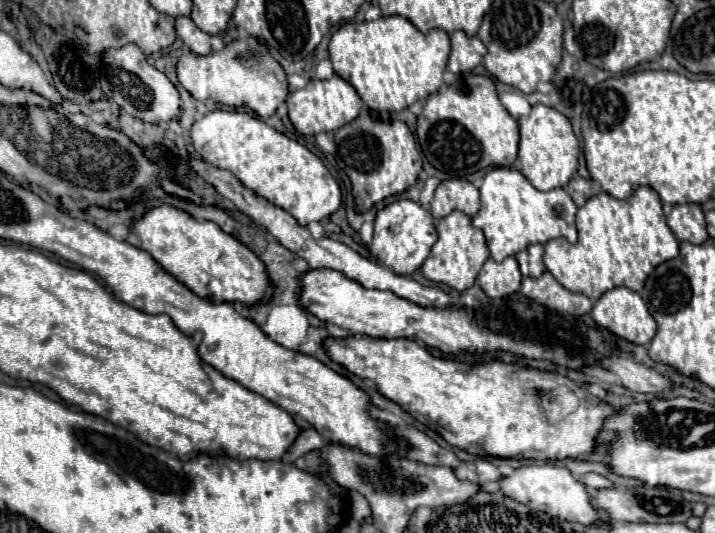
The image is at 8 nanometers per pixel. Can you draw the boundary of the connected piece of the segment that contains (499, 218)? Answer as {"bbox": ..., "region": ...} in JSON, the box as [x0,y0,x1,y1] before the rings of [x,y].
{"bbox":[472,166,576,262],"region":[[[496,166],[490,168],[484,176],[484,182],[480,186],[480,200],[482,208],[476,216],[472,216],[472,224],[484,232],[490,256],[496,262],[502,262],[506,256],[518,254],[532,242],[546,244],[552,238],[566,238],[570,242],[576,242],[576,204],[564,188],[542,192],[536,190],[522,172]]]}

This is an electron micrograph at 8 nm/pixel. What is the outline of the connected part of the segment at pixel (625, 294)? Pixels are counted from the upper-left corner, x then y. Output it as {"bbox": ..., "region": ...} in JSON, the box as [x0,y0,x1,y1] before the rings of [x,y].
{"bbox":[590,286,656,344],"region":[[[624,286],[604,292],[590,314],[600,326],[606,326],[616,336],[634,344],[648,344],[656,334],[654,318],[650,316],[644,300],[638,292]]]}

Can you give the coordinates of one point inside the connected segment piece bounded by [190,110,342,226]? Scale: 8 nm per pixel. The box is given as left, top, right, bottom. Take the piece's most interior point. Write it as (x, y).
(276, 167)

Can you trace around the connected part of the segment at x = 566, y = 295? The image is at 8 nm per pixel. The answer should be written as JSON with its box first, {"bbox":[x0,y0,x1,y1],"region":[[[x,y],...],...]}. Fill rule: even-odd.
{"bbox":[522,270,592,316],"region":[[[548,270],[540,278],[524,276],[522,294],[536,300],[542,306],[554,308],[564,314],[574,314],[574,316],[586,314],[592,308],[592,300],[588,296],[566,290],[562,284],[558,284],[558,280]]]}

